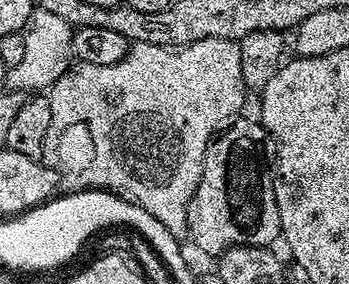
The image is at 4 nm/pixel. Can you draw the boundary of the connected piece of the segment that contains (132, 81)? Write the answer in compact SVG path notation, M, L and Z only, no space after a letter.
M207 38L176 50L167 48L164 44L134 43L125 56L115 62L115 66L74 63L54 82L52 88L48 89L47 95L51 102L51 126L47 129L47 142L43 142L41 160L48 168L57 172L60 183L70 184L70 189L73 190L110 192L112 196L117 196L128 204L139 206L139 210L147 210L147 214L151 214L155 222L163 222L163 226L167 226L173 236L181 238L187 233L187 206L199 186L199 178L205 168L205 151L209 149L209 143L214 136L242 115L241 107L245 104L247 89L243 82L238 41Z

